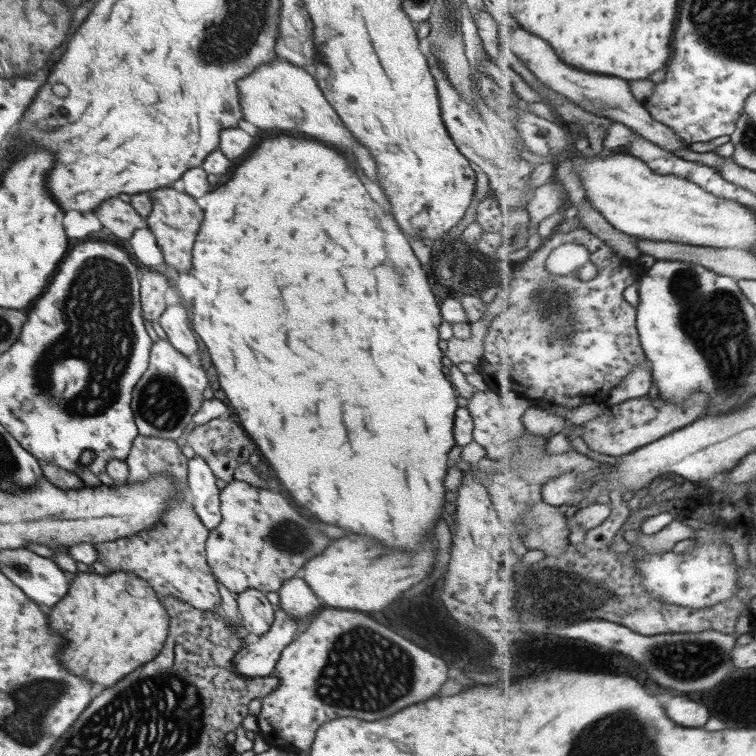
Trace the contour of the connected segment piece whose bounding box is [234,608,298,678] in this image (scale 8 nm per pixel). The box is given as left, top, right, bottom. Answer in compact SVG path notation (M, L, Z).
M276 608L274 622L258 638L258 642L244 645L234 655L234 668L247 678L265 678L271 675L286 645L298 635L298 619Z

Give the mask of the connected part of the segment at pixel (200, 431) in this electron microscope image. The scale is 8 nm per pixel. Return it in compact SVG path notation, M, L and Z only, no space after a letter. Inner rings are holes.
M214 418L203 425L191 426L187 443L196 455L206 460L214 476L229 483L234 479L234 469L242 462L249 462L249 456L256 450L256 444L242 426L230 418Z

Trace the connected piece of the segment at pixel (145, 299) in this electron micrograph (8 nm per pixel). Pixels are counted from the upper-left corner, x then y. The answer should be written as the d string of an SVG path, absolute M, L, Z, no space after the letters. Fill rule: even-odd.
M144 268L144 274L140 280L140 302L144 320L154 322L162 316L167 307L166 290L169 286L165 274Z

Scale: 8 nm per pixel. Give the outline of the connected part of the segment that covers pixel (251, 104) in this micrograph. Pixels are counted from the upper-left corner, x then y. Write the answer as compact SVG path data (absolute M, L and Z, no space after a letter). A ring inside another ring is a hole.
M277 57L276 61L263 64L248 77L236 82L236 85L243 118L264 132L276 130L278 134L288 134L290 130L294 136L320 140L346 154L352 154L354 146L360 146L359 140L354 138L326 100L309 70L293 66Z

